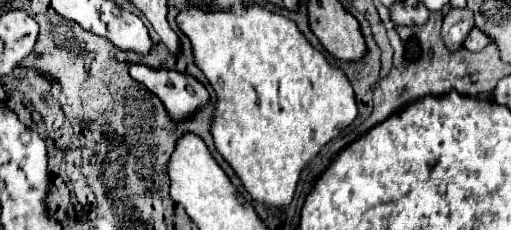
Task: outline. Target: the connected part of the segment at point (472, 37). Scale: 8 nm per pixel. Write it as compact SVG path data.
M475 27L475 29L471 29L471 33L467 35L467 39L465 39L463 45L465 45L469 51L481 51L481 49L485 49L489 43L491 43L491 41L487 39L487 35L483 35L483 31L479 31L479 29Z

